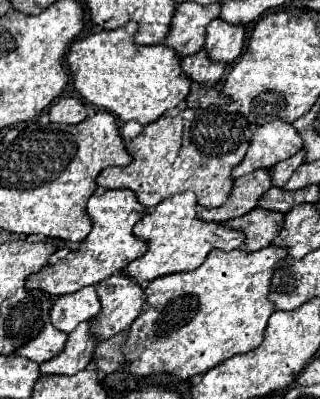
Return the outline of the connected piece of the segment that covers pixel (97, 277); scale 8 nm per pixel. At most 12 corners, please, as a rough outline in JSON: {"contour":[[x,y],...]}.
{"contour":[[129,190],[91,196],[93,228],[77,250],[27,278],[49,296],[95,286],[147,244]]}

